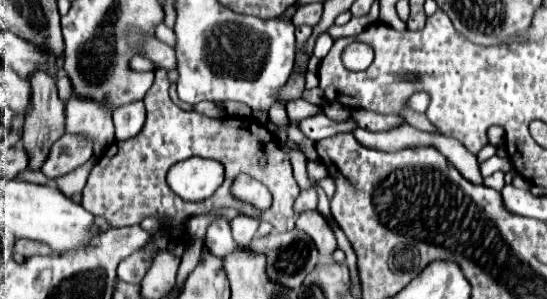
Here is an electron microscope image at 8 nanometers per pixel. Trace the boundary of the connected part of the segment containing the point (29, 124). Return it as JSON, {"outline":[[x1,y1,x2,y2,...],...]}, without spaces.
{"outline":[[44,71,34,73,30,85,32,85,32,113,24,121,22,143,30,155,30,169,40,169,40,165,48,157,52,143,64,135,64,103,58,99,56,79,48,77]]}

